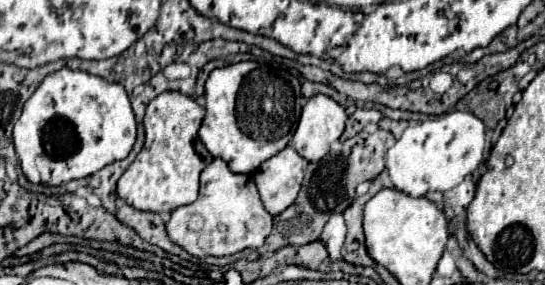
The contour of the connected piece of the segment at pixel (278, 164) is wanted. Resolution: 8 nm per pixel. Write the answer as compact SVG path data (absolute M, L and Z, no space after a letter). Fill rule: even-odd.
M291 145L259 165L253 177L261 201L271 215L279 215L291 203L295 203L303 183L305 167L307 159L303 159Z

